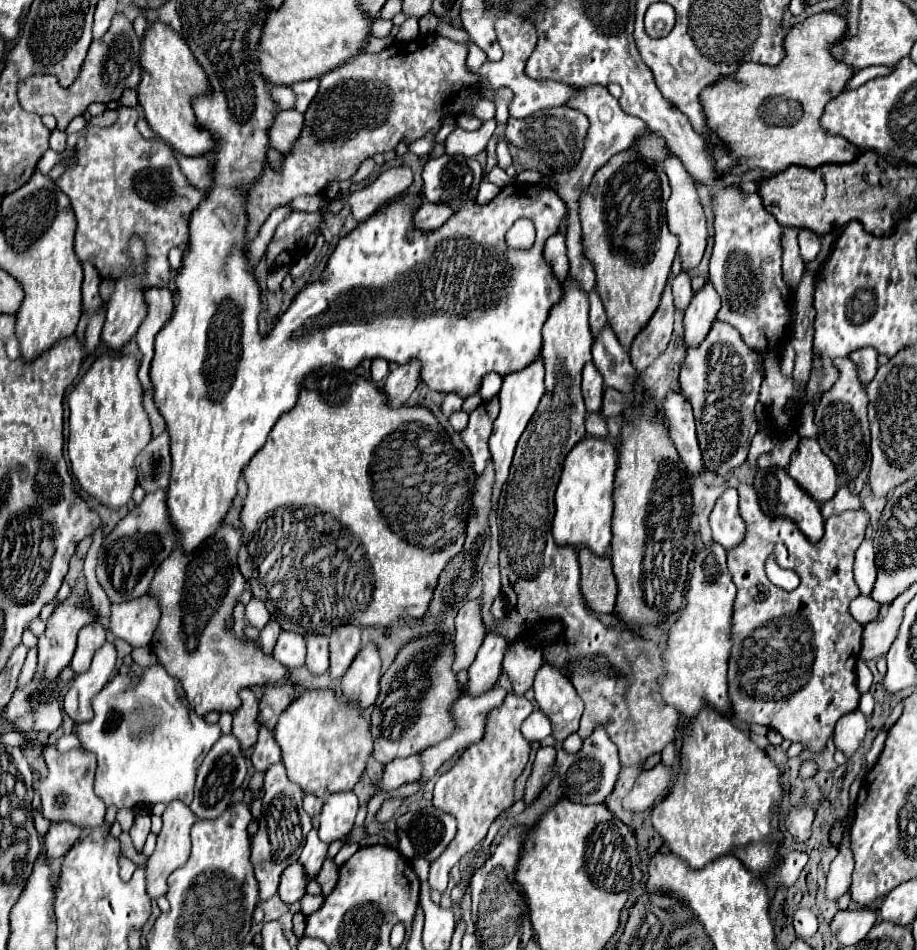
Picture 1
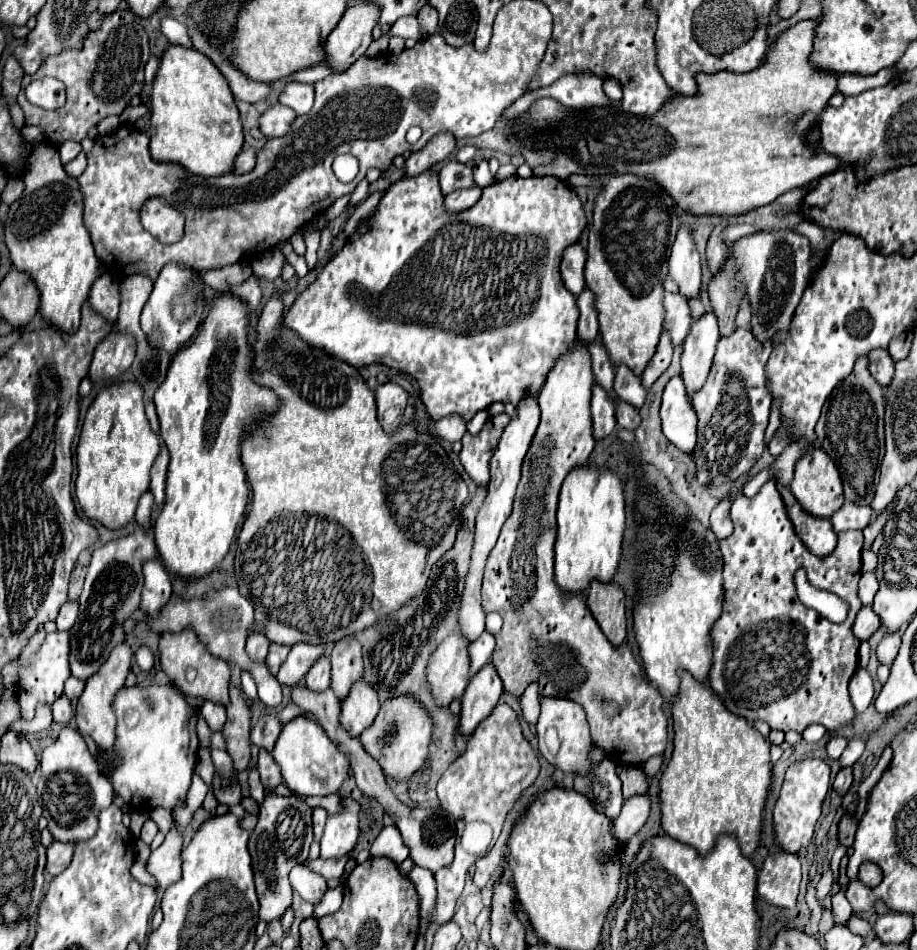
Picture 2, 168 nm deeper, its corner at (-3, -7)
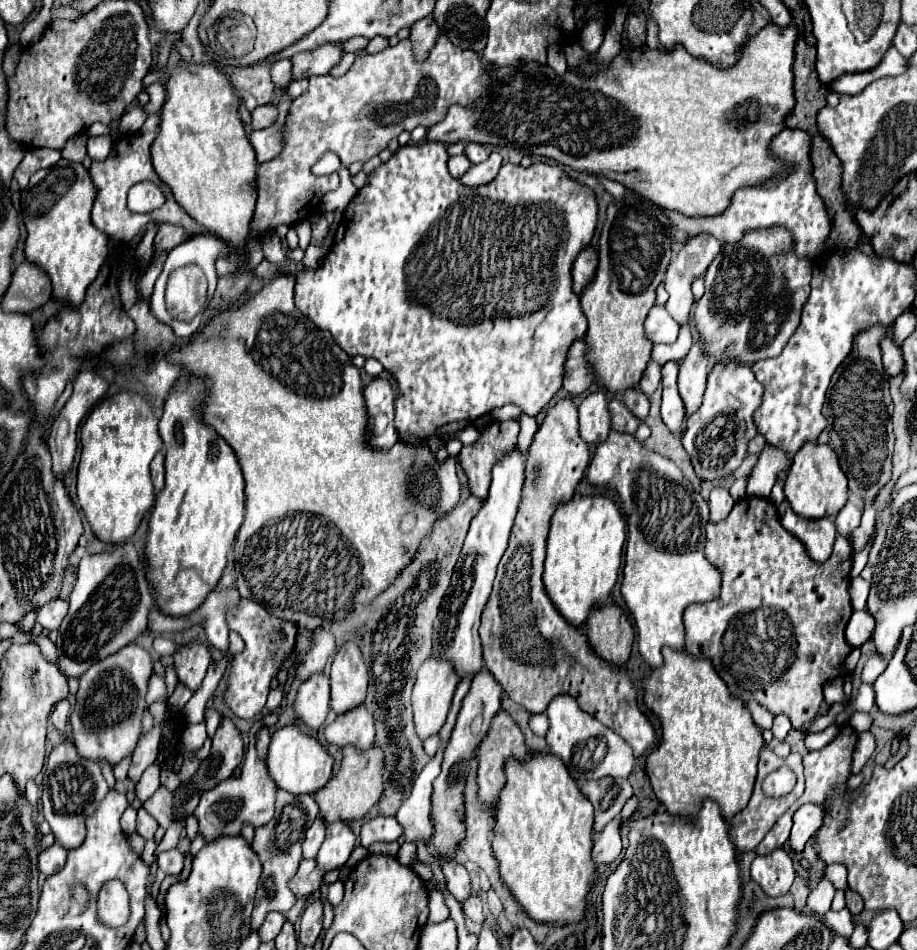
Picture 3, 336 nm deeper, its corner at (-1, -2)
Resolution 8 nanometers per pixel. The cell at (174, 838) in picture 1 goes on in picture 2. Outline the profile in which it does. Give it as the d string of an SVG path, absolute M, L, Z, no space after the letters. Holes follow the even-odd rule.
M173 824L165 836L165 842L153 850L147 860L147 872L157 880L157 888L161 892L181 880L181 846L183 834Z

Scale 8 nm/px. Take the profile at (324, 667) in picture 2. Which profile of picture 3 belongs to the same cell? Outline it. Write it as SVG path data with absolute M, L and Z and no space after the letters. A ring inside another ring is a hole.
M313 675L307 681L301 683L299 691L297 691L297 699L293 703L293 711L295 711L295 723L303 723L309 729L319 729L329 713L329 679L327 675Z

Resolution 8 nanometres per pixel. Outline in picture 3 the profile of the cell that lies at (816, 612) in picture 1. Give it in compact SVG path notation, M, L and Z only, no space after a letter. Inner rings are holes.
M745 497L735 503L727 519L707 525L705 557L721 573L719 597L709 603L693 603L683 613L685 649L697 657L709 657L715 671L741 701L757 699L773 715L787 713L793 727L799 729L811 721L823 705L823 683L835 677L851 651L845 641L845 627L853 613L849 599L851 541L837 537L833 555L827 563L815 563L807 557L797 537L787 533L777 517L777 507L761 497Z

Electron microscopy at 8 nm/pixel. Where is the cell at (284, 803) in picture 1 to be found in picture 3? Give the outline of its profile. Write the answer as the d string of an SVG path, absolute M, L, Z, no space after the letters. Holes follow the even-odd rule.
M283 789L277 791L277 801L275 801L275 815L265 827L255 829L255 839L251 843L253 851L257 853L261 861L261 877L259 877L259 889L257 889L257 905L251 915L251 931L257 931L269 911L279 911L287 913L293 903L297 901L291 889L287 887L289 877L297 871L297 865L301 861L301 841L305 837L305 831L309 825L315 821L319 815L319 807L311 795L291 795Z

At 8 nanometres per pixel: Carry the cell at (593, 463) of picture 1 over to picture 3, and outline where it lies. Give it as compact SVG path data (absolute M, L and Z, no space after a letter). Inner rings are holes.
M579 497L557 509L551 521L543 585L555 609L573 627L583 627L591 609L605 605L621 567L625 543L625 521L615 503L607 497Z

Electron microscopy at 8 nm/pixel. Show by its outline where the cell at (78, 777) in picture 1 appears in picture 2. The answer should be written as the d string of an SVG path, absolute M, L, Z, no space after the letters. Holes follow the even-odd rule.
M63 728L59 738L41 754L41 778L37 782L39 802L43 816L49 822L49 832L55 840L87 840L97 834L99 812L111 806L113 788L107 776L99 770L95 756L87 750L81 734L71 728Z

